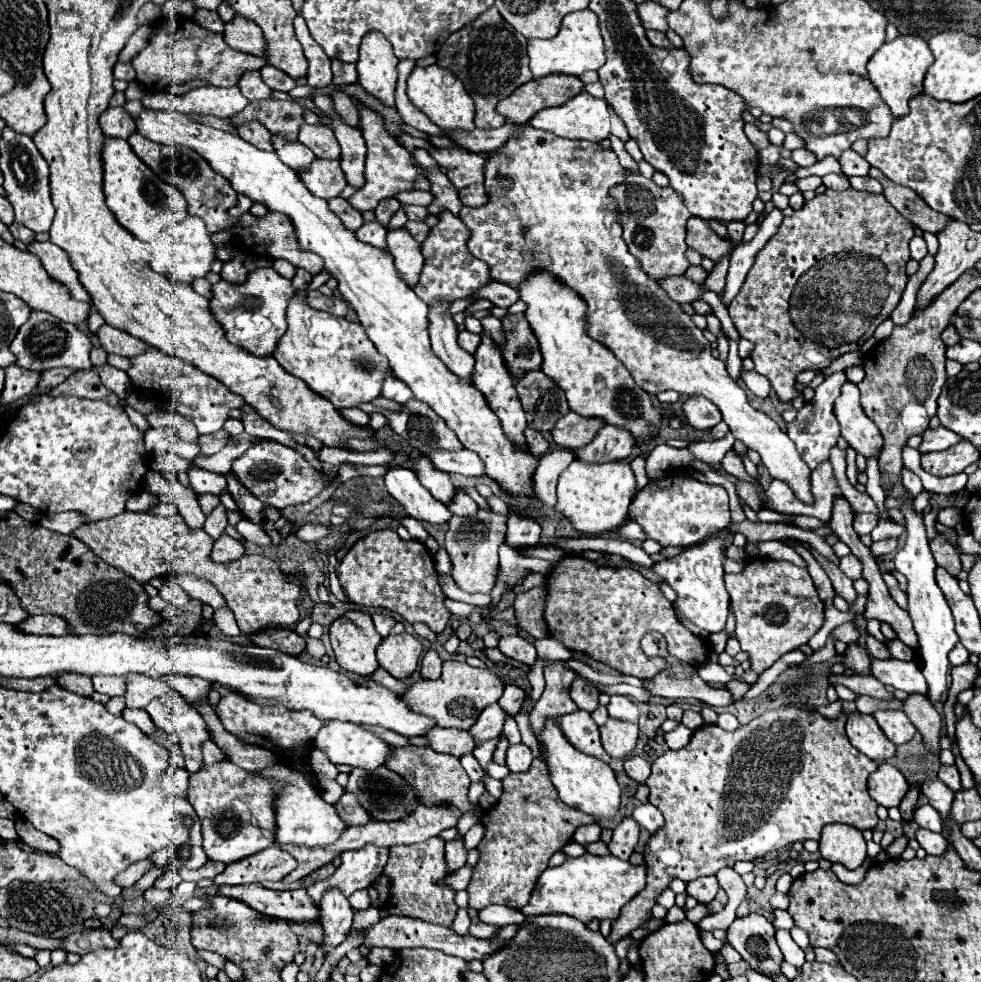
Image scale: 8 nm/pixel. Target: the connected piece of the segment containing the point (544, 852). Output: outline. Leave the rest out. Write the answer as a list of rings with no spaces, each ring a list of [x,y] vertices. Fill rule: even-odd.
[[[535,758],[527,772],[509,774],[503,780],[501,800],[481,816],[485,838],[479,844],[481,858],[467,888],[469,906],[475,910],[491,904],[523,908],[537,884],[537,876],[547,868],[551,854],[561,850],[579,826],[593,822],[593,816],[585,816],[585,812],[577,812],[561,802],[543,758]]]

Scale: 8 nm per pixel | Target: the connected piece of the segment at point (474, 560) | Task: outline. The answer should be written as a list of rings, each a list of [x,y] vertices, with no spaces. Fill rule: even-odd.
[[[479,510],[477,516],[461,518],[453,516],[449,520],[449,530],[445,534],[445,548],[451,558],[451,576],[463,592],[491,592],[495,582],[495,572],[499,566],[497,548],[505,542],[505,522],[507,518],[495,512]]]

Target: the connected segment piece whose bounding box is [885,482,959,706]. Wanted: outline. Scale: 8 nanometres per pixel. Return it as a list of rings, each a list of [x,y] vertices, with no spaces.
[[[901,482],[891,484],[889,488],[885,488],[885,496],[905,500],[905,504],[899,506],[899,510],[905,516],[907,542],[895,554],[895,568],[907,578],[909,616],[913,620],[913,626],[915,626],[915,632],[917,632],[917,638],[919,638],[919,654],[921,654],[921,662],[923,662],[921,672],[923,672],[923,676],[927,680],[927,686],[929,686],[929,702],[933,706],[937,706],[941,702],[943,694],[949,688],[947,674],[951,670],[951,664],[949,664],[947,656],[949,656],[951,648],[959,642],[959,636],[957,636],[955,626],[953,626],[951,608],[949,608],[949,604],[947,604],[945,596],[943,596],[941,588],[937,588],[937,582],[935,582],[935,568],[937,568],[937,564],[935,564],[933,554],[929,550],[927,530],[925,530],[925,524],[923,524],[923,514],[915,512],[913,500],[907,500],[907,490],[905,490],[905,486]]]

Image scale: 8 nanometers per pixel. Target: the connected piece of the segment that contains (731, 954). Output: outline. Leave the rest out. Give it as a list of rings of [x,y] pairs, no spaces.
[[[726,939],[724,940],[724,946],[717,953],[720,953],[719,955],[722,956],[726,964],[736,963],[742,959],[741,955],[733,949]]]

